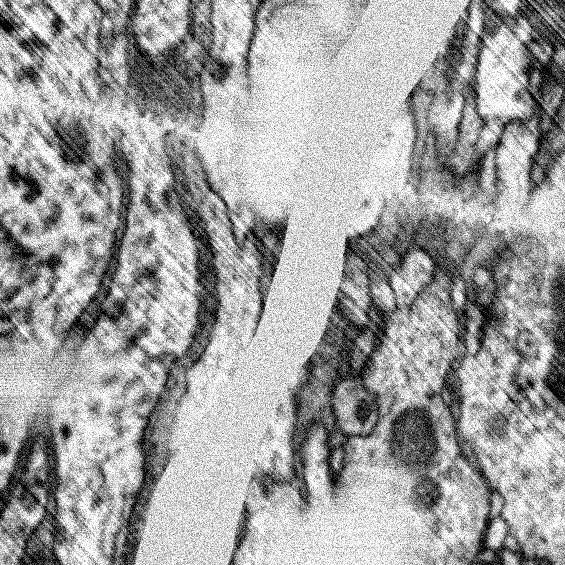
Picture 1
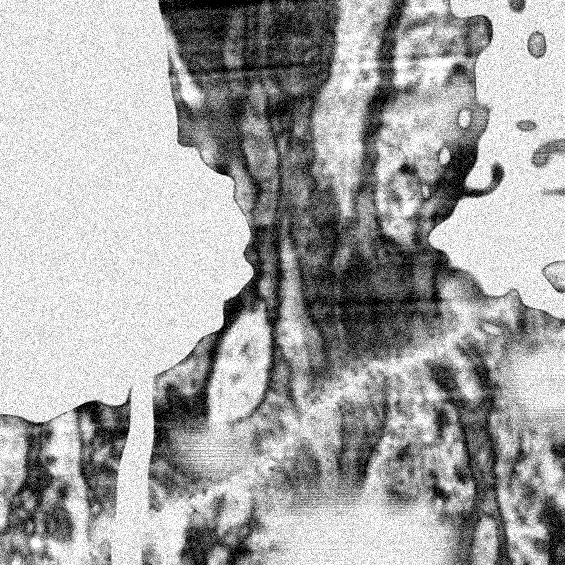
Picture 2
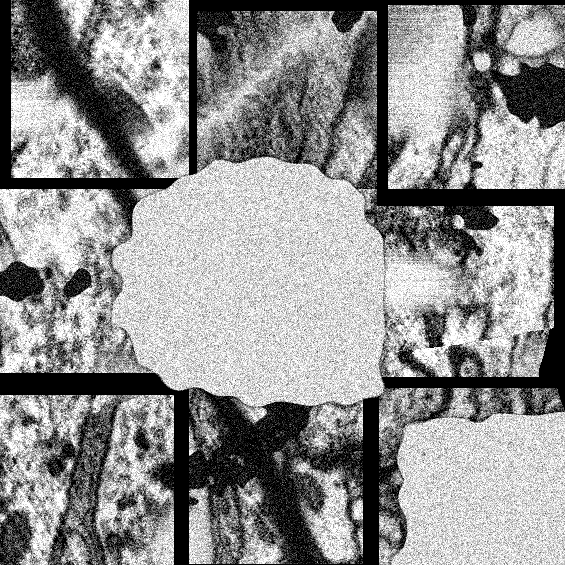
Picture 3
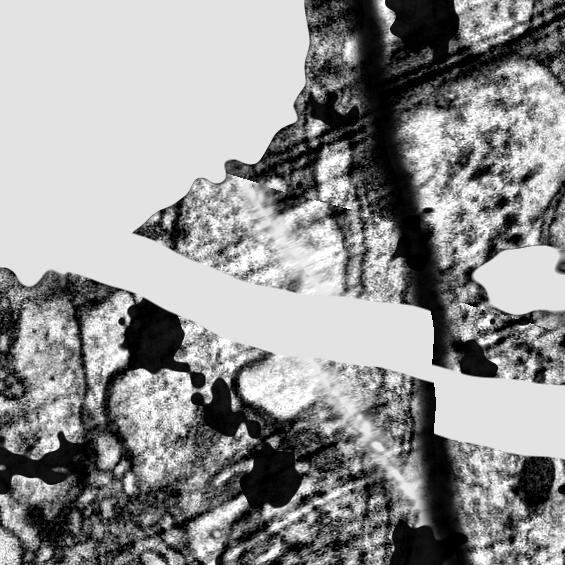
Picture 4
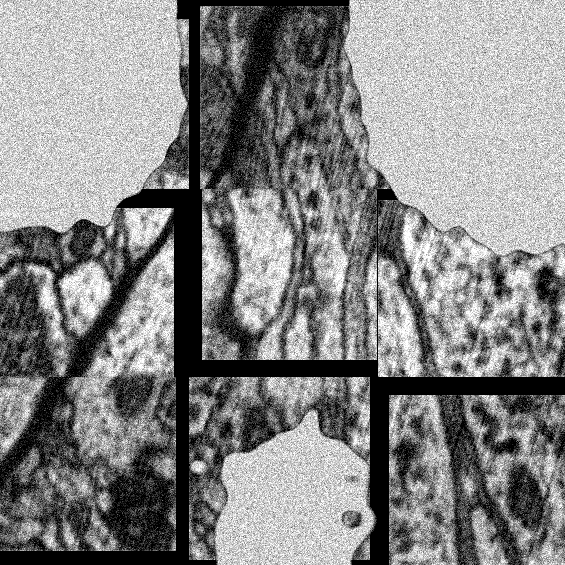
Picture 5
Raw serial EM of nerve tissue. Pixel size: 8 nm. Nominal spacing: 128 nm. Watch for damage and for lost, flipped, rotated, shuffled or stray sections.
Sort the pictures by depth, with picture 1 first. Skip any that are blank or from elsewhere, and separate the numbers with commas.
1, 5, 4, 3, 2

